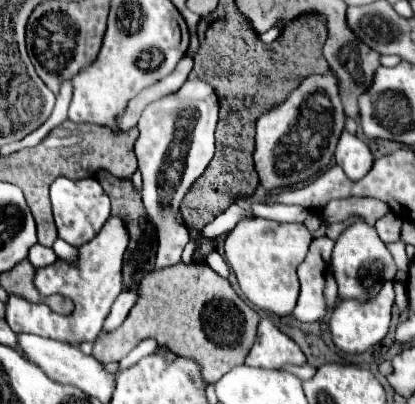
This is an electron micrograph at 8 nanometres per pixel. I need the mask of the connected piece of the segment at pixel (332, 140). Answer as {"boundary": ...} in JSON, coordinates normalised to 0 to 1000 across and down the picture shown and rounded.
{"boundary":[[[754,183],[740,188],[716,223],[658,262],[619,297],[619,361],[614,361],[614,416],[629,460],[648,475],[663,465],[692,465],[730,455],[764,426],[798,406],[807,361],[831,317],[831,277],[817,243],[812,183]]]}

